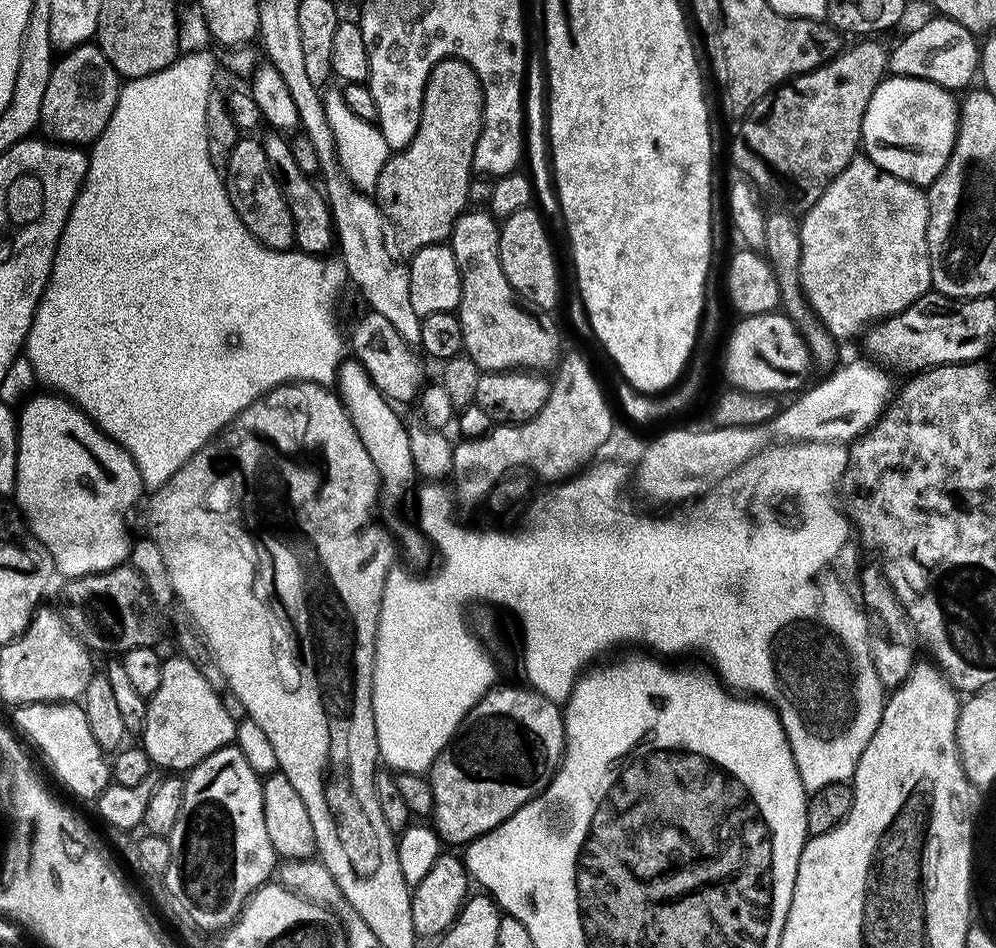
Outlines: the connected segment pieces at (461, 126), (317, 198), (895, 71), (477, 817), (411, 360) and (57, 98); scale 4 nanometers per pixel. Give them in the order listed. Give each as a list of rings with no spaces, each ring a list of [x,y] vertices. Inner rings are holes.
[[[437,60],[427,73],[422,98],[422,114],[414,138],[404,148],[389,155],[374,189],[374,200],[390,229],[391,239],[401,253],[411,254],[431,244],[445,243],[452,235],[454,222],[469,207],[468,187],[472,184],[474,146],[484,121],[484,95],[478,74],[461,60]]]
[[[276,130],[265,131],[262,143],[266,152],[266,162],[270,162],[270,174],[274,174],[274,182],[282,190],[282,198],[286,198],[286,206],[290,206],[290,218],[294,218],[295,247],[309,256],[319,257],[334,244],[332,226],[332,210],[329,208],[328,197],[318,187],[312,185],[313,177],[303,173],[289,144],[289,137]]]
[[[936,14],[933,17],[933,20],[918,25],[909,36],[902,37],[897,42],[896,48],[894,44],[894,47],[888,53],[888,72],[893,76],[909,76],[915,80],[925,80],[949,90],[964,87],[964,89],[967,89],[969,87],[967,84],[972,79],[974,81],[977,79],[980,67],[980,44],[977,37],[970,30],[966,30],[966,26],[948,20],[945,16]]]
[[[501,683],[493,686],[478,703],[464,716],[464,721],[460,723],[456,733],[452,736],[452,743],[446,745],[436,756],[436,761],[432,763],[430,777],[432,776],[432,820],[436,834],[441,841],[452,844],[466,846],[471,840],[476,840],[479,836],[484,836],[490,830],[494,830],[502,822],[506,822],[517,812],[523,804],[528,803],[533,796],[541,793],[547,788],[548,783],[555,778],[560,771],[560,762],[564,759],[564,714],[561,705],[557,701],[546,698],[541,692],[537,692],[532,686],[526,688],[515,688],[512,684]]]
[[[371,310],[365,313],[365,316],[358,317],[352,324],[351,355],[364,367],[366,374],[370,374],[374,386],[378,386],[378,390],[387,400],[397,405],[408,404],[411,400],[413,403],[419,397],[425,383],[424,372],[420,369],[421,357],[412,353],[415,352],[413,345],[406,343],[402,334],[398,334],[396,327],[386,322],[382,314]]]
[[[95,42],[80,44],[76,48],[67,49],[64,56],[52,65],[52,73],[46,82],[46,95],[42,97],[42,110],[40,111],[39,131],[47,139],[69,146],[91,146],[96,139],[106,130],[110,118],[114,114],[114,106],[120,97],[122,77],[106,62],[106,54]]]

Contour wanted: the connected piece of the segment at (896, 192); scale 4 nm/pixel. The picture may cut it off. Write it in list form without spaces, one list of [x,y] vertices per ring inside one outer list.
[[[860,154],[851,160],[828,184],[815,204],[799,221],[802,242],[800,284],[812,311],[837,341],[847,336],[859,337],[869,326],[897,316],[912,307],[918,298],[929,295],[932,288],[930,254],[928,253],[928,194],[911,180],[894,178],[886,170],[874,166]]]

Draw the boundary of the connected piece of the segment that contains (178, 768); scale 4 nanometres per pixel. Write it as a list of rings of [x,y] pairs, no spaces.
[[[173,654],[164,660],[162,683],[152,696],[147,697],[146,722],[144,729],[138,733],[139,743],[157,769],[168,768],[164,770],[172,774],[187,773],[206,758],[210,758],[210,754],[229,747],[235,741],[236,726],[231,718],[229,705],[224,700],[220,701],[220,696],[218,689],[206,682],[202,670],[198,670],[198,666],[194,666],[194,662],[190,662],[185,656]]]

